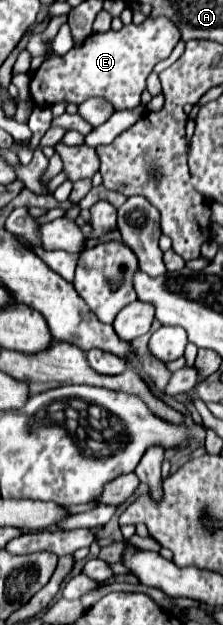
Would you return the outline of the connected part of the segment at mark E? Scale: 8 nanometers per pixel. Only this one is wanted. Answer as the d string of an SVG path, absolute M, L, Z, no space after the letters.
M147 17L143 23L125 25L121 31L93 33L83 45L73 47L61 57L49 57L33 75L31 99L39 107L51 107L59 101L83 103L89 97L107 97L115 109L133 109L141 103L145 81L153 67L167 59L179 43L181 31L169 17Z

